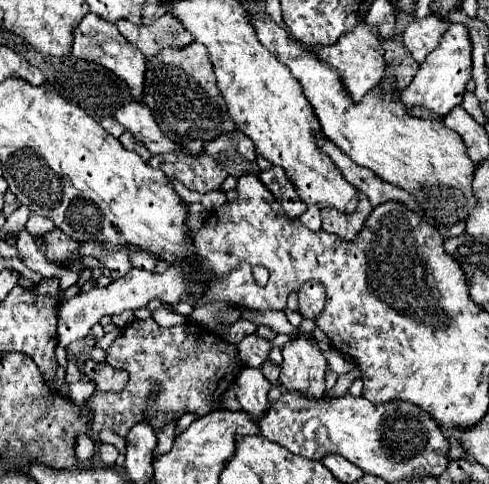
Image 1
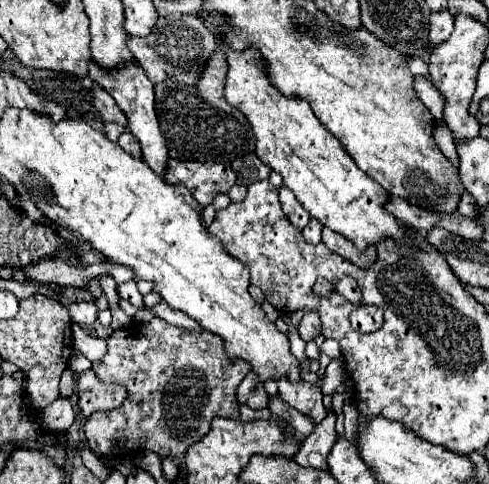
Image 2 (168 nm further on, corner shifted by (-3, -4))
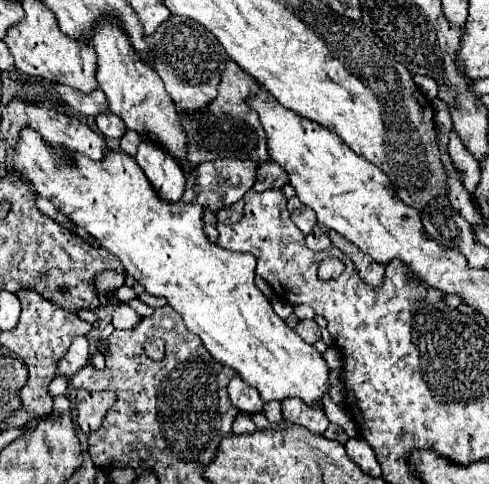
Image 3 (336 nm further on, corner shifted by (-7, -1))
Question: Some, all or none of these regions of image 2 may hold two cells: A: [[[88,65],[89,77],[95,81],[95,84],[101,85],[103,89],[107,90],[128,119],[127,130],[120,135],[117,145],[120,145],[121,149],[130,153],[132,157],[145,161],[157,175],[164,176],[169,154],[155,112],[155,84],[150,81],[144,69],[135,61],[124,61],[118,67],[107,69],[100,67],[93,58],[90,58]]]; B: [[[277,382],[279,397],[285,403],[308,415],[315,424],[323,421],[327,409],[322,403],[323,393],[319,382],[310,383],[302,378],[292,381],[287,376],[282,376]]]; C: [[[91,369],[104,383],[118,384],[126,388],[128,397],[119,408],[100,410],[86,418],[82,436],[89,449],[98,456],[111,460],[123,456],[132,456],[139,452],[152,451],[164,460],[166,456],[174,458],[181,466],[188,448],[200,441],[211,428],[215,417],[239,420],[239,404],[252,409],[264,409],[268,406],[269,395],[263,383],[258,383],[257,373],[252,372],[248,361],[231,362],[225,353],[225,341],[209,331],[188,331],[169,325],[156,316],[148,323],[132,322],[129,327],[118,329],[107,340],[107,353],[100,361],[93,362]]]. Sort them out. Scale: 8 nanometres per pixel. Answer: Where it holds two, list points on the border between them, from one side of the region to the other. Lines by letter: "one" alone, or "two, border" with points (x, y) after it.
A: two, border (127, 130), (139, 142), (143, 159)
B: one
C: two, border (251, 372), (236, 386), (235, 397), (239, 403)

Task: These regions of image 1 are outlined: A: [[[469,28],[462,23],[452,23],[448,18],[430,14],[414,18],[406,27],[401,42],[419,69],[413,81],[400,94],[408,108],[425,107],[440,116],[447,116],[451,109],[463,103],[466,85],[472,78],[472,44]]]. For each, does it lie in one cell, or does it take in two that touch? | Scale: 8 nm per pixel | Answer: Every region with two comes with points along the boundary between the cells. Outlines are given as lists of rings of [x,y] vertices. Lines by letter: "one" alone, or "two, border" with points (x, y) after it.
A: two, border (452, 23), (440, 37), (434, 49), (419, 64)

